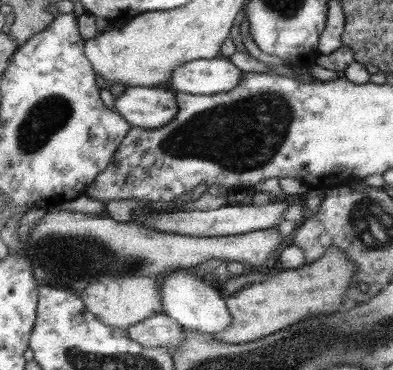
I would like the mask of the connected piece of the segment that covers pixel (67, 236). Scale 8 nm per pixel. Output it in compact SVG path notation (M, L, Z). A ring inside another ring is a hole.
M49 207L38 223L30 228L30 234L26 236L24 242L24 255L33 272L34 279L47 286L55 284L55 288L65 288L71 291L82 291L89 283L97 282L101 275L106 276L131 276L150 277L154 279L157 275L165 273L167 270L179 270L195 267L210 258L219 258L231 262L241 262L252 268L258 264L263 264L268 259L277 257L281 247L290 238L280 235L277 228L270 228L260 231L251 231L242 235L227 235L222 237L196 237L181 236L175 233L159 232L155 229L144 227L134 223L133 220L119 222L111 219L107 215L92 215L91 213L68 211L61 207Z

